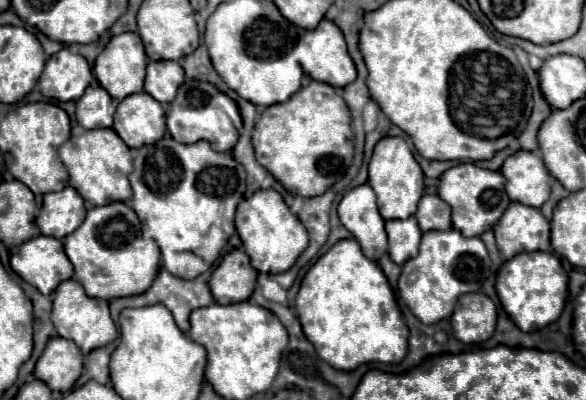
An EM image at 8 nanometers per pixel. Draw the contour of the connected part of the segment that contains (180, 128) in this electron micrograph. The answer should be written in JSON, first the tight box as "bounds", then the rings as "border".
{"bounds":[166,78,238,152],"border":[[[188,78],[184,82],[184,86],[180,86],[176,98],[170,102],[168,112],[166,112],[168,132],[172,134],[172,138],[176,142],[194,144],[198,140],[208,140],[216,152],[230,152],[232,150],[232,146],[238,142],[238,130],[234,128],[228,114],[214,104],[214,98],[218,94],[220,92],[216,90],[216,86],[212,86],[208,82],[198,82],[192,78]]]}

